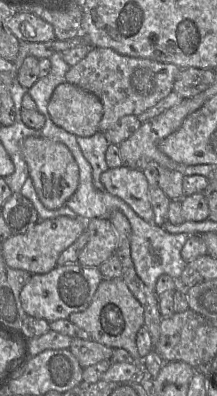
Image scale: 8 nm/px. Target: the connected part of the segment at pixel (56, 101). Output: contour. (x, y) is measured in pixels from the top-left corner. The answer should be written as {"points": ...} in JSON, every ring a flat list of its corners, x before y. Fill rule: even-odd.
{"points":[[65,81,54,89,48,112,57,126,76,136,89,137,100,131,103,104,93,93]]}

